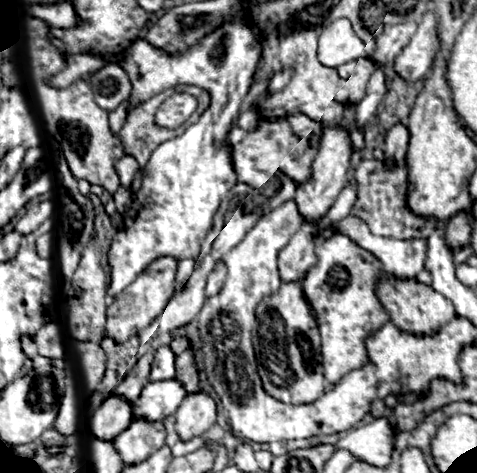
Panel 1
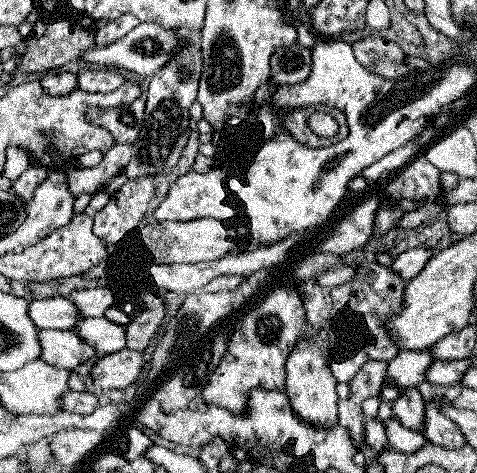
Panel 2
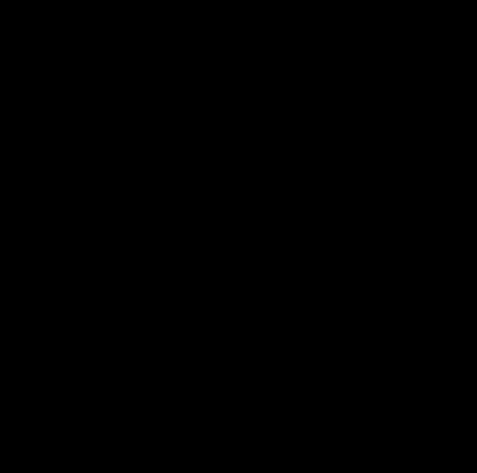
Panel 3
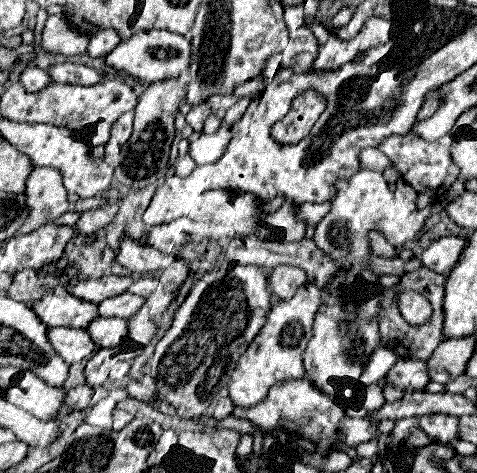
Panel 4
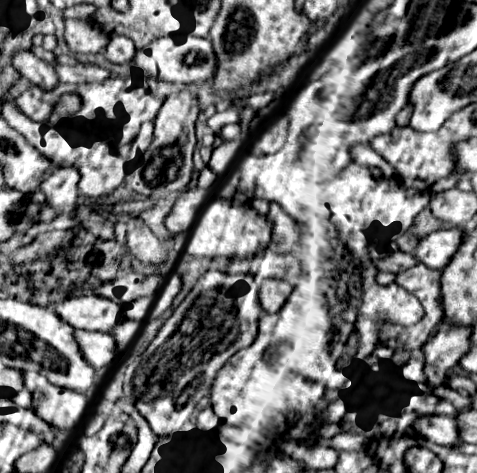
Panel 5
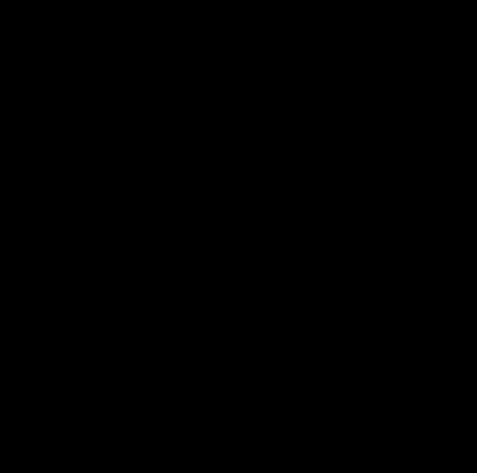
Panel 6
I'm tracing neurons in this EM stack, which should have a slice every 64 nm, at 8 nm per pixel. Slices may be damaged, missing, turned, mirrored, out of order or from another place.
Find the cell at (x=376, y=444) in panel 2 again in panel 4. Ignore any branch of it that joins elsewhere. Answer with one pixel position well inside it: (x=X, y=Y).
(x=402, y=433)

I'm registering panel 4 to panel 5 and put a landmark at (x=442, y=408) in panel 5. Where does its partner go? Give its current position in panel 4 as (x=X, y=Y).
(x=454, y=410)

